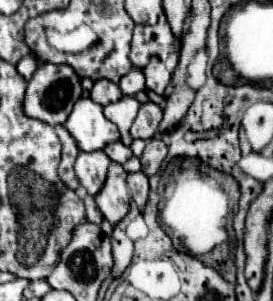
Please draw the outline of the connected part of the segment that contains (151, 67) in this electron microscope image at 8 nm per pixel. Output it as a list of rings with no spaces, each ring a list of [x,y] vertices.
[[[153,57],[153,59],[149,61],[149,65],[143,69],[143,75],[145,75],[145,85],[147,85],[147,89],[149,89],[149,91],[155,91],[155,93],[159,93],[159,95],[163,95],[165,85],[167,85],[169,79],[171,79],[171,73],[165,69],[165,65],[163,65],[157,57]]]

